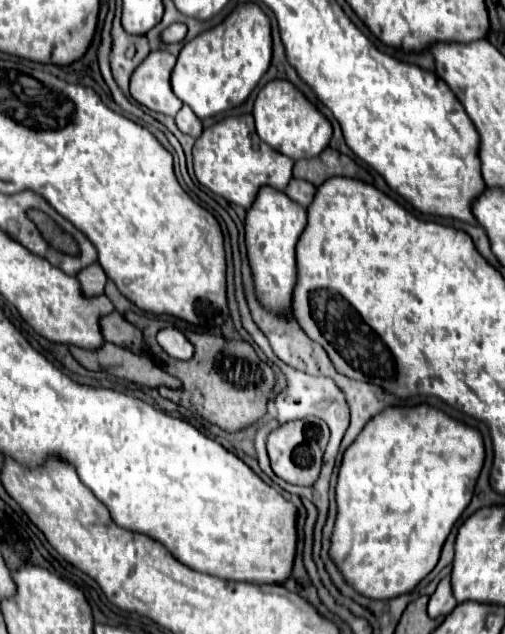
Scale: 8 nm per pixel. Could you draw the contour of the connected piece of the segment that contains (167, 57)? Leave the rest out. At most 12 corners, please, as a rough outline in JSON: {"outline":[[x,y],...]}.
{"outline":[[149,52],[131,76],[131,96],[175,116],[183,102],[171,90],[177,58]]}

